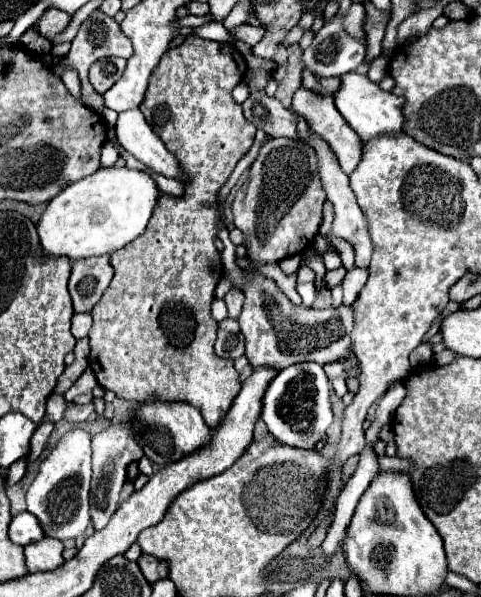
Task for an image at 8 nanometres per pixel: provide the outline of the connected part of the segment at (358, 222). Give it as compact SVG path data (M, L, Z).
M312 133L312 143L310 145L318 153L322 185L324 185L324 189L328 193L328 199L334 203L334 209L336 209L336 217L334 217L334 225L332 225L332 235L336 235L336 237L346 239L348 243L352 243L352 247L356 251L356 261L354 261L356 267L368 267L370 257L372 257L372 241L370 241L370 233L368 233L368 221L366 221L362 209L358 209L356 197L354 197L354 193L352 193L352 189L348 185L348 175L342 173L334 151L328 149L328 145L326 145L326 141L322 137L318 137L316 133Z

